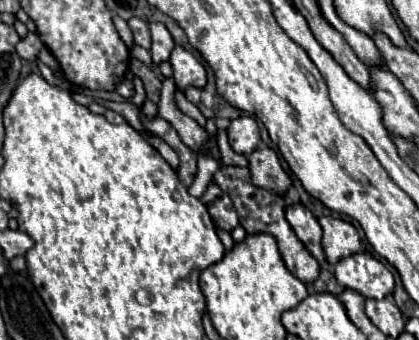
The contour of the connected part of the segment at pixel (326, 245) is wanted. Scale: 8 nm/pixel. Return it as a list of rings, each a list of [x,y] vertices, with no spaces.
[[[324,216],[320,218],[320,226],[324,230],[322,250],[328,264],[336,264],[338,260],[360,252],[360,236],[350,222],[334,216]]]

